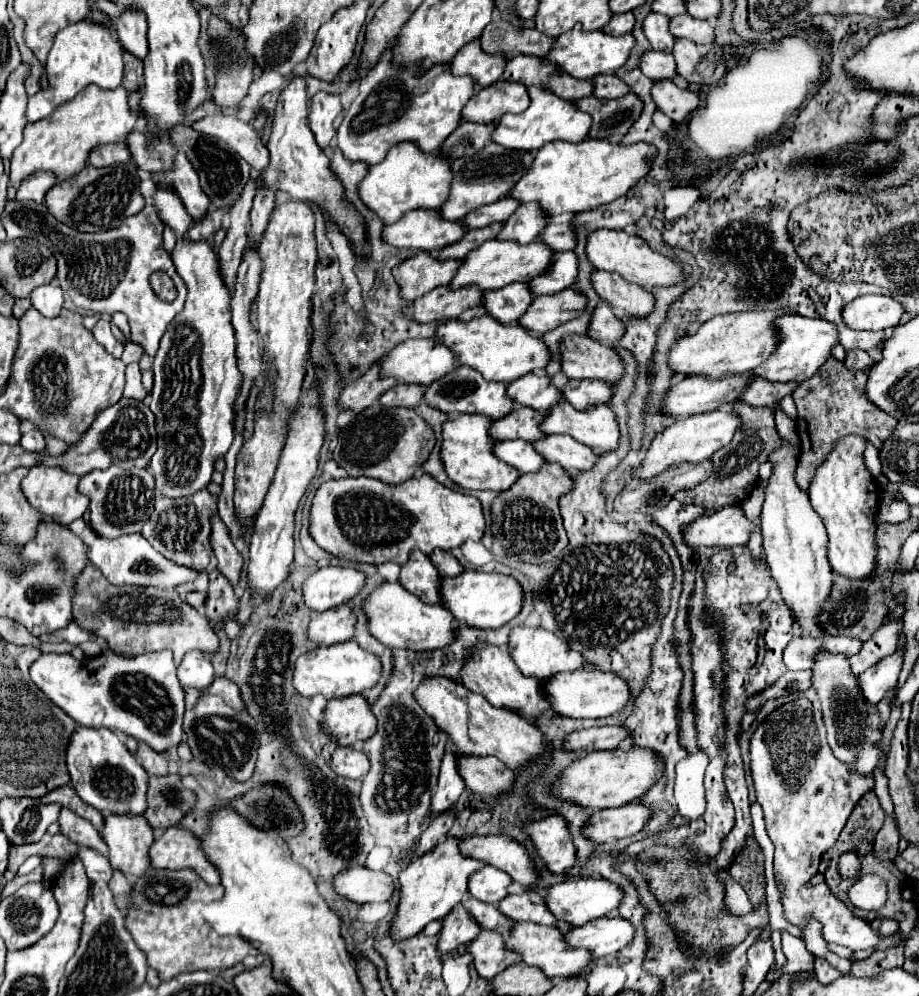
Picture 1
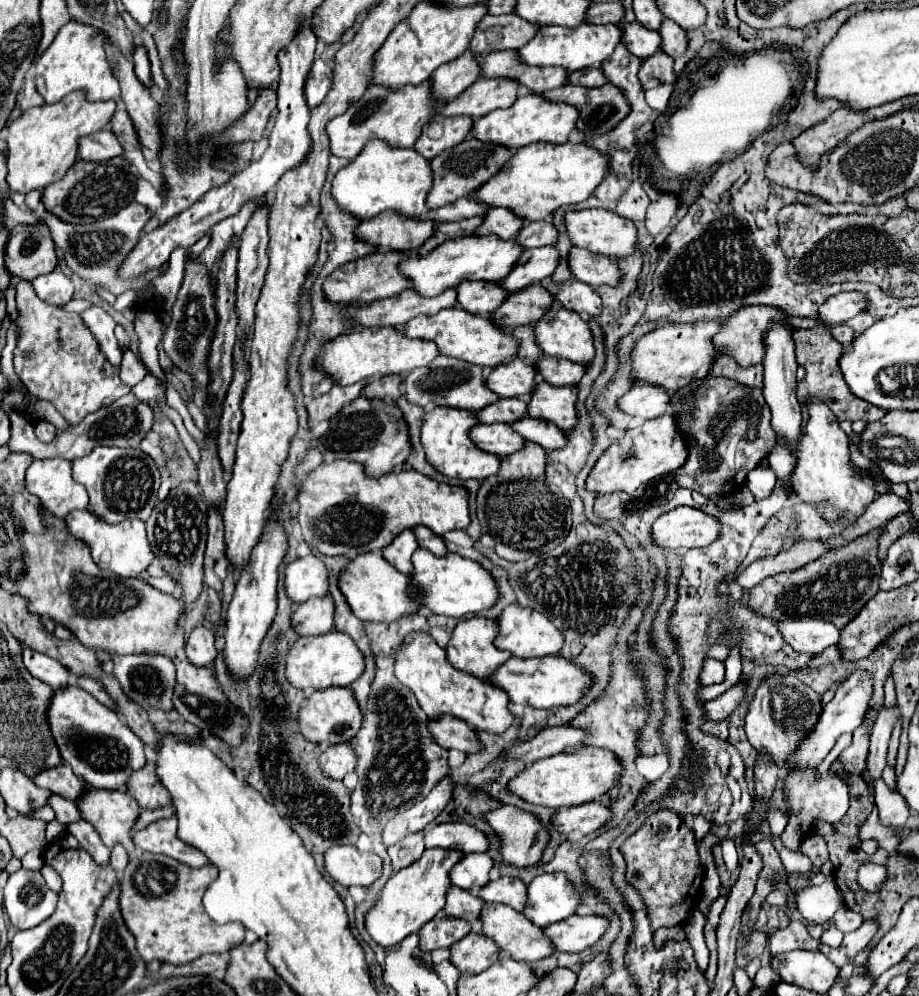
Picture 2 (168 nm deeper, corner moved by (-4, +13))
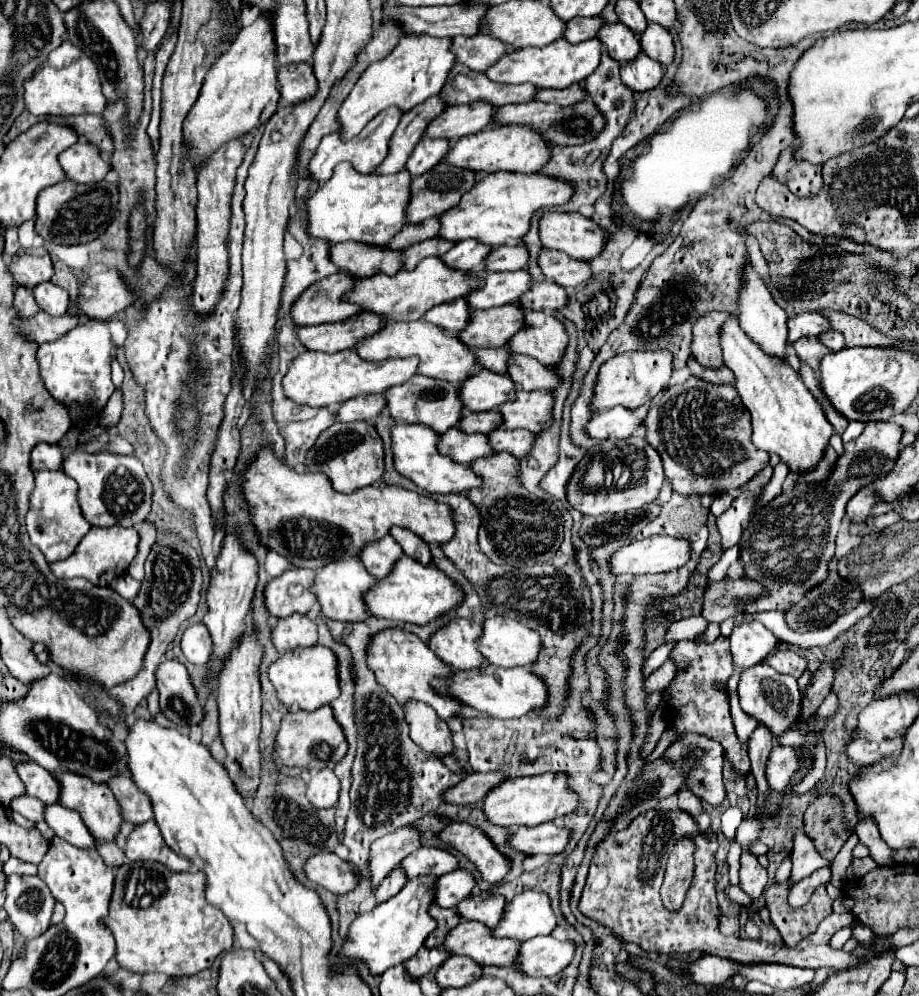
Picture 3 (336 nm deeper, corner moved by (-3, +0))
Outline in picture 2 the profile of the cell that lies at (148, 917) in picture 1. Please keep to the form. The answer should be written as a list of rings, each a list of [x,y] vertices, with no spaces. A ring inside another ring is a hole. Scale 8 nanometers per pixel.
[[[154,853],[130,857],[120,881],[120,909],[126,927],[136,937],[136,949],[146,963],[160,959],[170,965],[184,965],[202,955],[228,953],[244,941],[246,929],[240,923],[218,925],[204,911],[202,895],[216,877],[218,869],[214,865],[194,869],[172,857]]]

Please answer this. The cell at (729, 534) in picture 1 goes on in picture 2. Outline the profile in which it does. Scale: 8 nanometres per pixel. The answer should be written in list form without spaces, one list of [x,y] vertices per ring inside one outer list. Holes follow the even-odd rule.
[[[676,507],[652,525],[652,537],[666,549],[706,547],[720,537],[722,523],[696,507]]]

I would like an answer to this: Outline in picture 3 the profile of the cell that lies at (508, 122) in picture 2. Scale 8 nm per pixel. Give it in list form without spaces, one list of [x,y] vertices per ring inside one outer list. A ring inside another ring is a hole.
[[[497,126],[463,136],[449,146],[449,152],[443,158],[443,162],[447,164],[467,168],[479,174],[491,174],[499,170],[533,174],[539,172],[547,160],[549,160],[549,144],[543,140],[543,136],[539,136],[539,132],[533,132],[533,128],[525,126]]]

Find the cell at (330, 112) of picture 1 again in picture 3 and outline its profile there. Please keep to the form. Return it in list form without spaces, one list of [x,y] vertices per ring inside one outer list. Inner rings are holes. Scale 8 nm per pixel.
[[[285,64],[279,66],[279,90],[281,98],[289,104],[297,104],[311,98],[317,92],[317,80],[311,64]]]

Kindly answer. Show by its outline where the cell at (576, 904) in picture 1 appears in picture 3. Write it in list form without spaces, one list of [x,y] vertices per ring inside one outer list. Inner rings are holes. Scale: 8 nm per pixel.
[[[527,890],[507,902],[505,916],[501,918],[501,924],[493,928],[493,936],[525,942],[541,934],[551,934],[553,928],[555,914],[547,894],[539,890]]]

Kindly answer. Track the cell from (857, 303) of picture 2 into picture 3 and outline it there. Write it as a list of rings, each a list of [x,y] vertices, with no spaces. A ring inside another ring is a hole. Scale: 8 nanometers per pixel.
[[[801,312],[793,318],[787,320],[787,344],[791,346],[793,342],[797,342],[803,336],[819,336],[821,332],[829,330],[829,320],[825,316],[821,316],[819,312]]]

